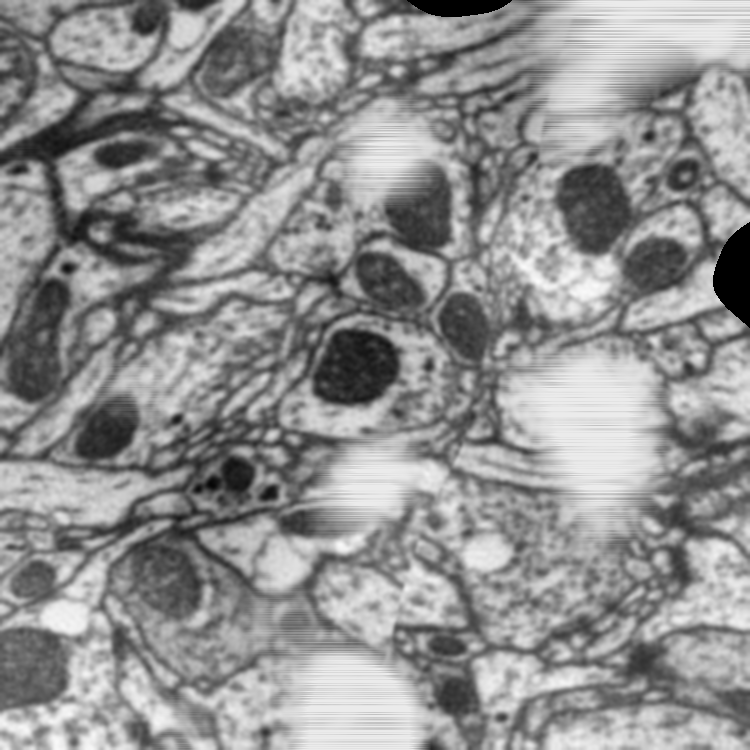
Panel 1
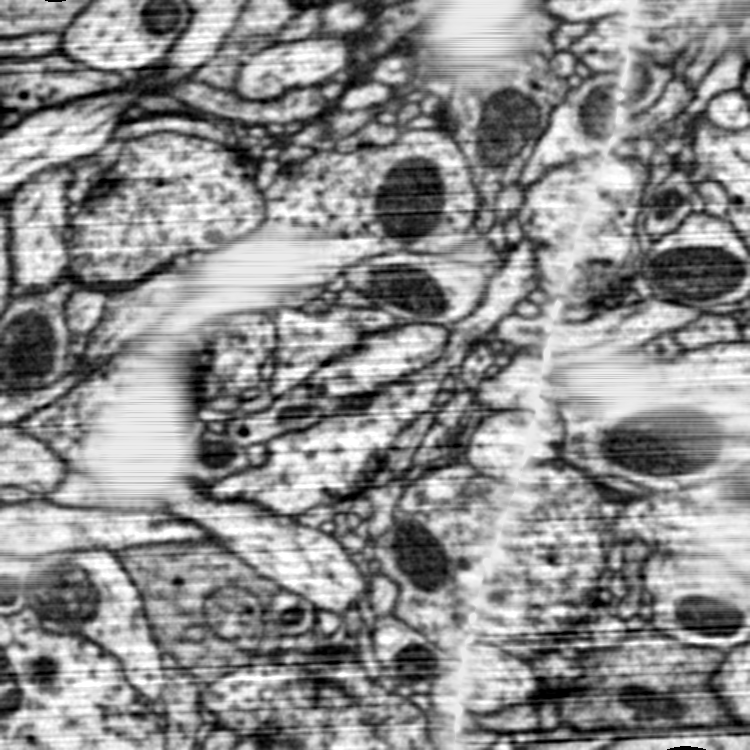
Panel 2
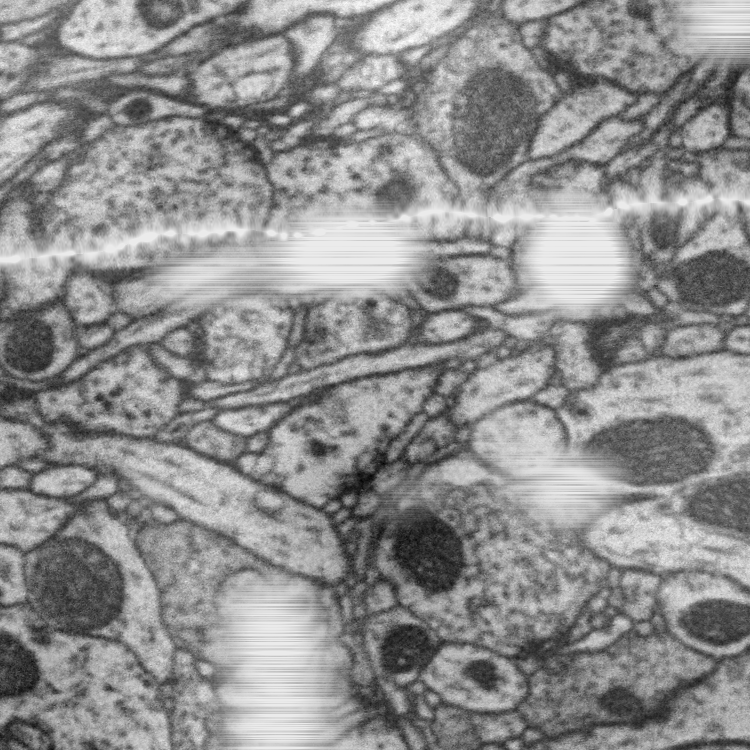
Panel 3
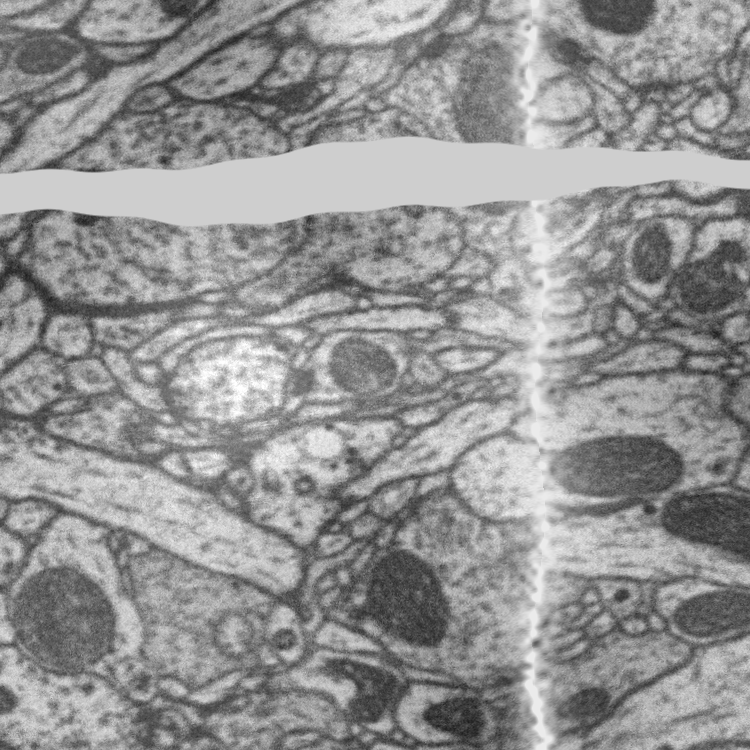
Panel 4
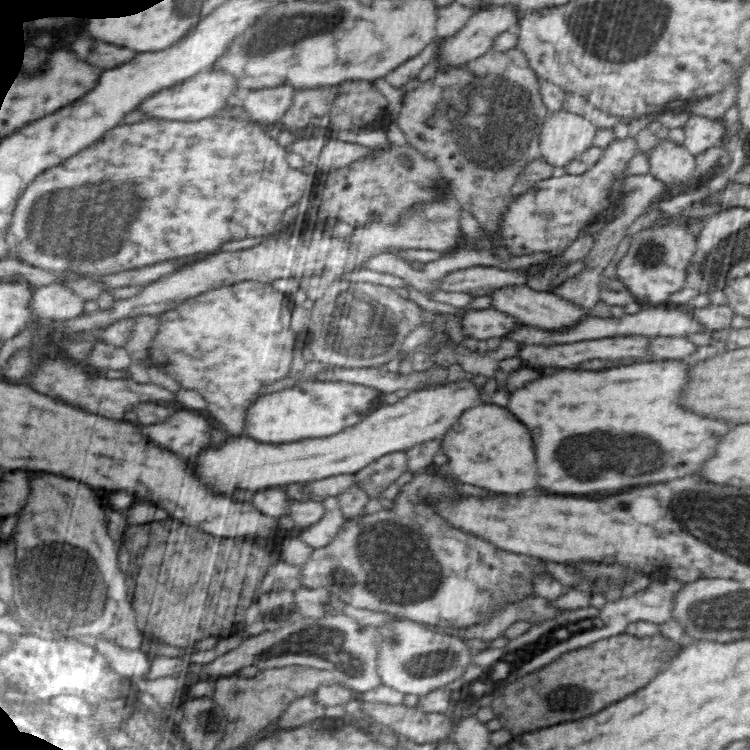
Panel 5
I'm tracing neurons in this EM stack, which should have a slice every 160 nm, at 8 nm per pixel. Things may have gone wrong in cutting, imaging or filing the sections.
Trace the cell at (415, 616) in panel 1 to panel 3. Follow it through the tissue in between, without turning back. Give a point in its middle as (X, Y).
(303, 541)

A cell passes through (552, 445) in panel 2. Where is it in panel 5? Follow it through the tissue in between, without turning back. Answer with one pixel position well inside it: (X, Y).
(489, 448)

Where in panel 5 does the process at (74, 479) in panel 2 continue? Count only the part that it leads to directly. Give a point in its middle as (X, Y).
(10, 497)

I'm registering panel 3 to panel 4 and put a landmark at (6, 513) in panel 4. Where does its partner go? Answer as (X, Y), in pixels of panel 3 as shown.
(17, 480)

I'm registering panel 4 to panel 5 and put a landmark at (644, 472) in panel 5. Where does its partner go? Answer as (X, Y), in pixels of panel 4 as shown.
(644, 485)

